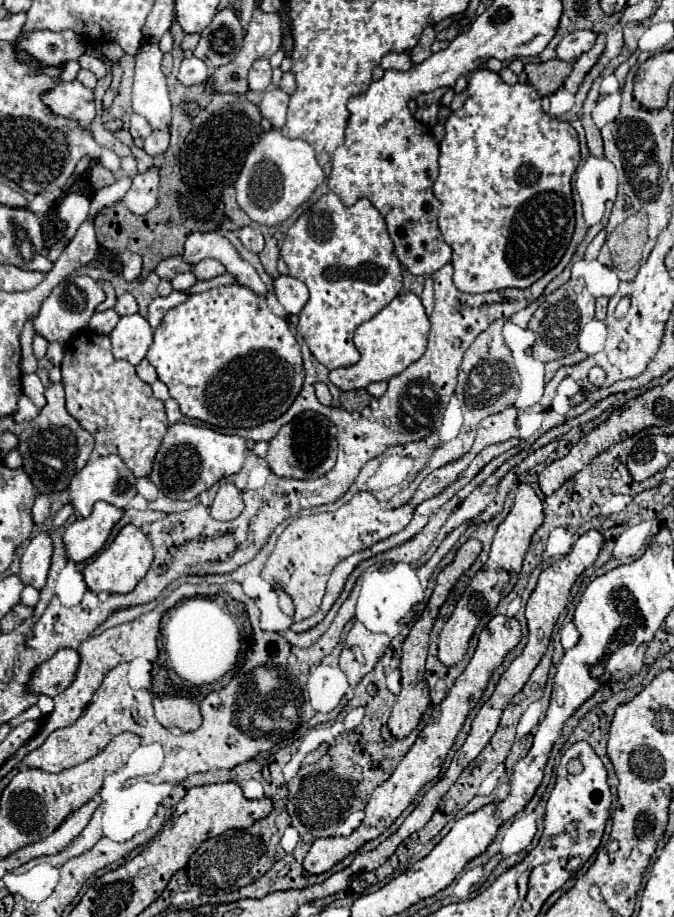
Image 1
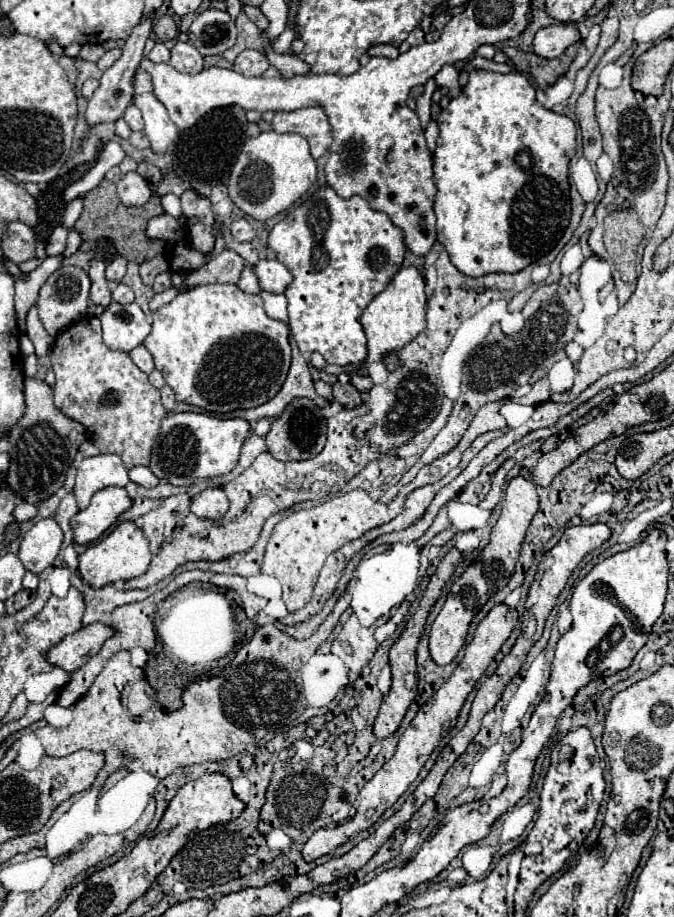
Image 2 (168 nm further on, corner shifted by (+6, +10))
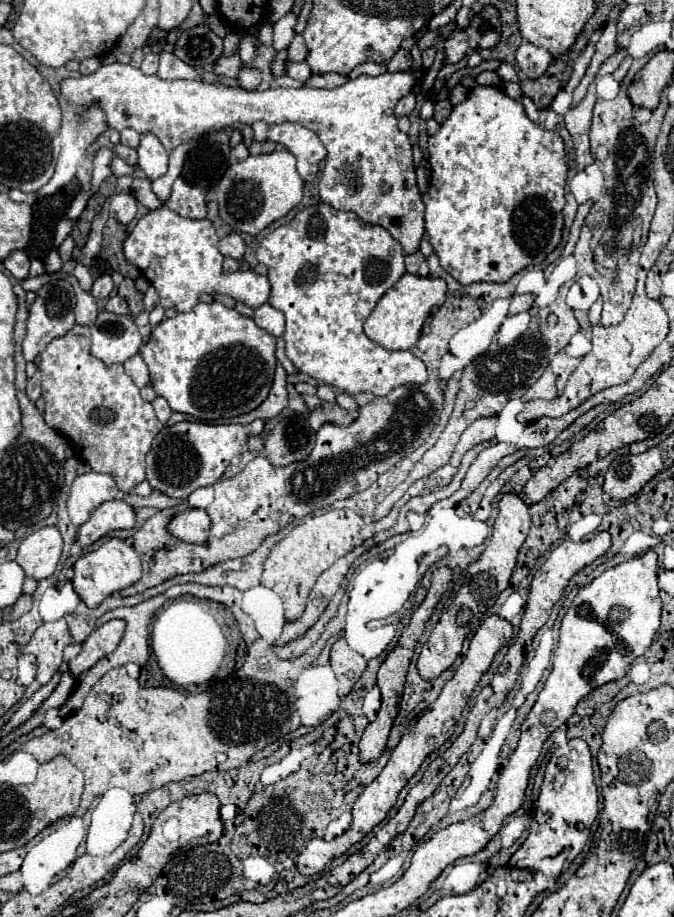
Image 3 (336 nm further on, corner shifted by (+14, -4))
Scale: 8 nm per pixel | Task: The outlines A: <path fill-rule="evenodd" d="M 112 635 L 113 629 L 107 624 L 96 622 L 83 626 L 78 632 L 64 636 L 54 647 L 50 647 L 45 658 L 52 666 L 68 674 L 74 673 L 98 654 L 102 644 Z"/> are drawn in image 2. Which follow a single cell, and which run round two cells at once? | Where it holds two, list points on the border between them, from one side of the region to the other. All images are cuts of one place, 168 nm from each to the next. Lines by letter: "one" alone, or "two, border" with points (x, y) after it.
A: one

